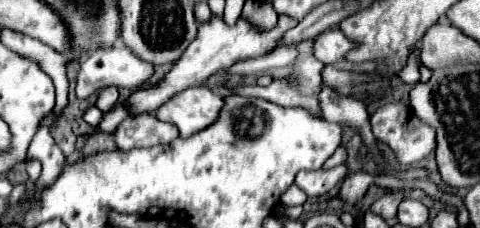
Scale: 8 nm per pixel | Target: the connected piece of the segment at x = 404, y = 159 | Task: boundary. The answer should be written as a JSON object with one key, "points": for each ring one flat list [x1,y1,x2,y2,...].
{"points":[[390,101,390,103,382,105,382,107,378,107,370,117,370,125,372,125,372,133,374,133,376,141,384,143,394,153,394,159,400,165,414,165,414,163,422,161,422,159,426,159,436,149,436,129,432,129,430,125,420,121,400,101]]}

